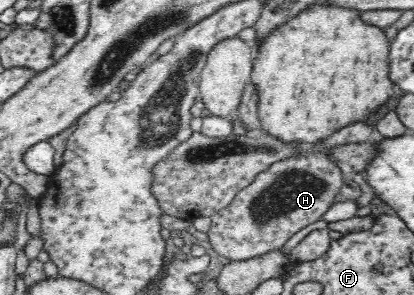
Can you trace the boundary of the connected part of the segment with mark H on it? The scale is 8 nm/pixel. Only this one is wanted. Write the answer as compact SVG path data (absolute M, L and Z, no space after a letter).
M366 119L353 121L339 131L335 131L327 141L322 141L318 148L309 150L306 154L297 154L294 158L278 161L270 165L264 172L259 173L251 182L251 185L237 191L233 201L219 209L217 213L210 215L211 224L207 231L208 241L213 251L231 259L233 262L241 262L251 258L256 258L269 251L281 249L290 237L297 231L323 219L324 213L334 204L335 196L341 191L343 185L343 175L339 166L331 162L325 154L321 154L323 147L333 147L333 145L345 145L345 143L359 143L371 140L376 134L375 126L369 124Z

